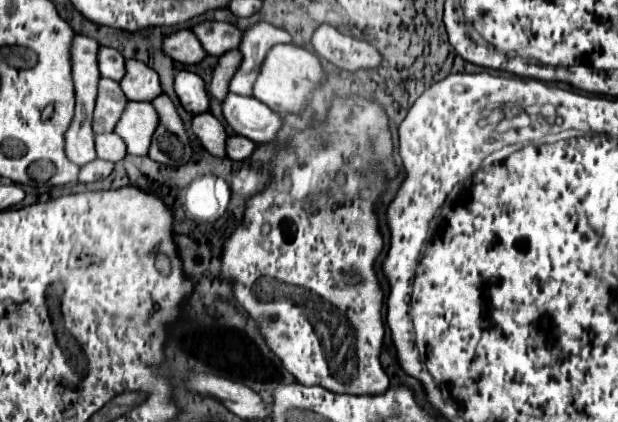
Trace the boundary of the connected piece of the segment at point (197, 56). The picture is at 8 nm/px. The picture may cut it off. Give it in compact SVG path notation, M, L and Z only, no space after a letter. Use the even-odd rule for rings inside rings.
M178 29L170 35L166 35L162 39L162 51L178 61L178 63L184 63L184 65L190 65L190 63L198 63L202 61L206 55L204 55L204 49L200 47L200 43L196 41L194 33L190 29Z

